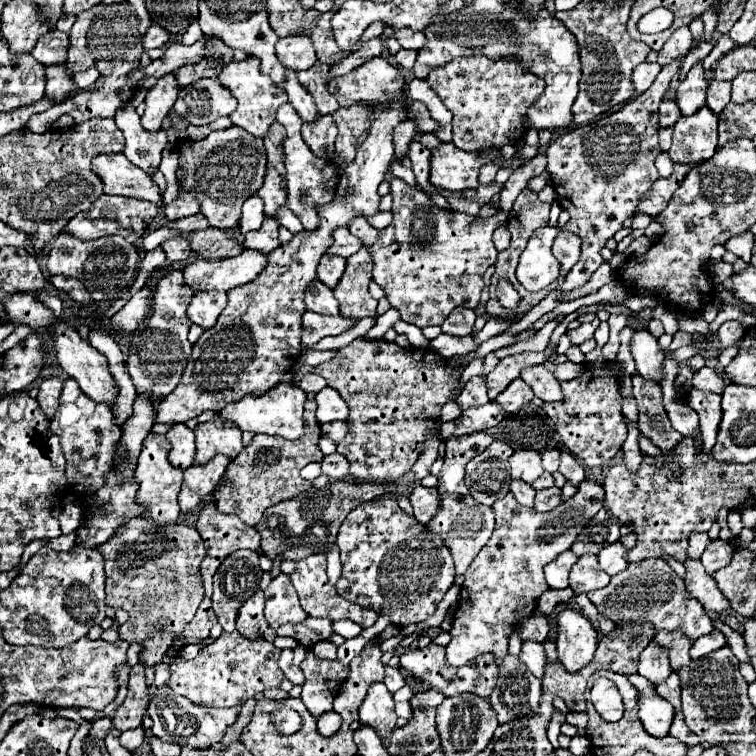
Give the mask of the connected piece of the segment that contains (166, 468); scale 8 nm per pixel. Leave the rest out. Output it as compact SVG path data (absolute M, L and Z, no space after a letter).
M149 433L143 439L141 445L141 453L137 459L137 467L135 467L135 479L139 483L139 491L137 491L137 503L143 505L147 509L145 517L147 519L155 519L159 525L165 523L175 523L179 517L179 503L177 503L177 493L181 487L181 479L183 479L183 471L175 469L169 459L167 453L171 451L169 441L165 439L165 435L153 435Z

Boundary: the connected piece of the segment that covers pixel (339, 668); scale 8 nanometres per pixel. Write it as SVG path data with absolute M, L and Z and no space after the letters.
M307 651L305 661L299 665L305 673L305 685L301 691L301 699L313 717L329 711L333 707L333 699L339 693L345 677L351 669L343 663L317 659L311 651Z

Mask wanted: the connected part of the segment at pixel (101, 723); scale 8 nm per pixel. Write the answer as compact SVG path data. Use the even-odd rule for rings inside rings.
M109 717L95 720L91 725L89 736L96 741L103 739L106 737L107 733L109 733L111 726L112 720Z

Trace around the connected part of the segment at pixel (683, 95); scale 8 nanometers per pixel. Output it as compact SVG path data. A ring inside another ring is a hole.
M701 63L693 65L687 77L681 81L677 89L677 105L681 113L687 117L691 113L697 113L705 105L705 93L707 93L707 81L703 77L703 67Z

